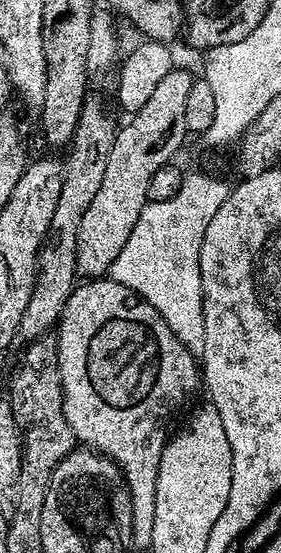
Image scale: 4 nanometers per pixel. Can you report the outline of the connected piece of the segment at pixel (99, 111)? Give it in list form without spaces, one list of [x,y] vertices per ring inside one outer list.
[[[95,95],[85,97],[80,122],[72,136],[72,154],[64,165],[62,195],[58,197],[58,207],[54,207],[54,219],[50,219],[48,233],[44,236],[40,258],[36,264],[34,291],[30,295],[30,303],[26,303],[26,315],[22,315],[18,334],[21,342],[27,343],[36,341],[39,337],[49,336],[57,328],[60,316],[64,313],[66,303],[78,281],[78,229],[82,227],[82,219],[85,218],[94,195],[98,195],[99,189],[102,188],[106,163],[110,159],[110,151],[114,151],[117,128],[117,122],[114,123],[108,118],[108,109],[104,106],[102,98]]]

